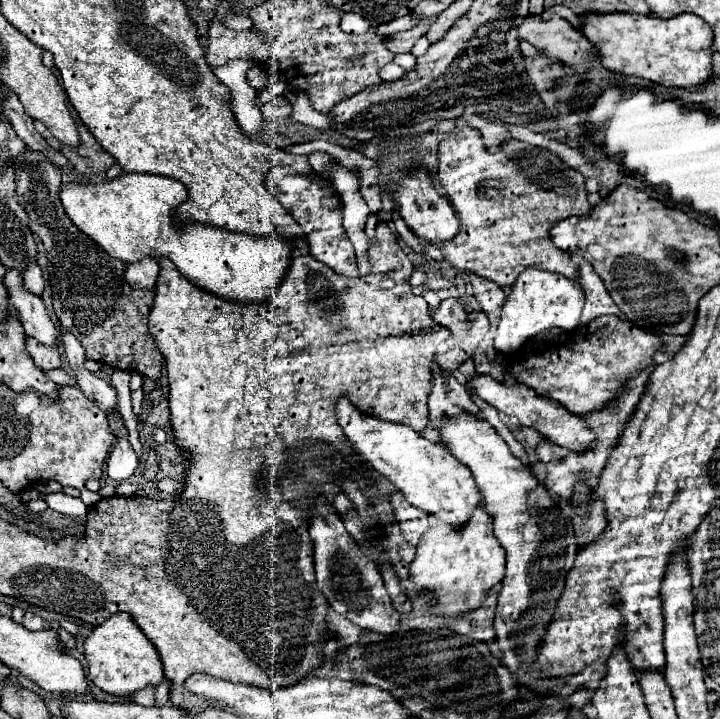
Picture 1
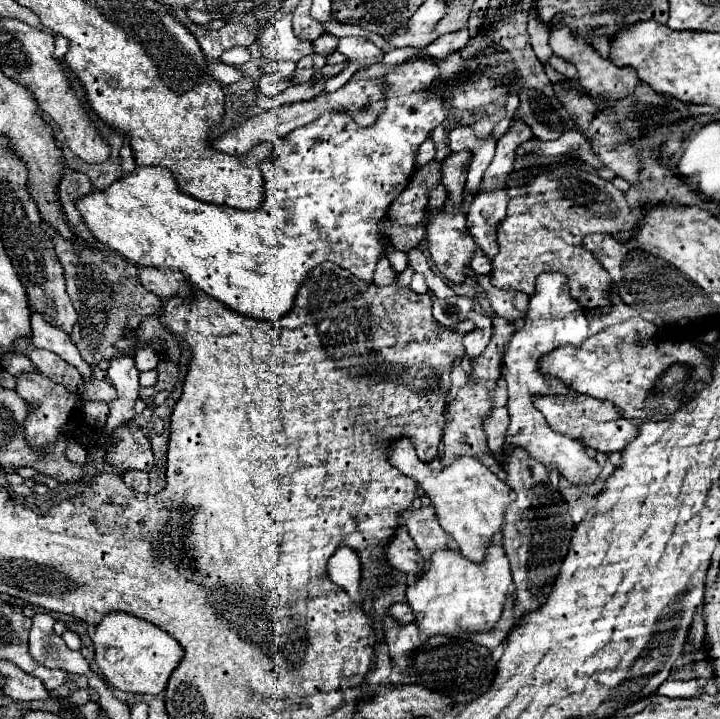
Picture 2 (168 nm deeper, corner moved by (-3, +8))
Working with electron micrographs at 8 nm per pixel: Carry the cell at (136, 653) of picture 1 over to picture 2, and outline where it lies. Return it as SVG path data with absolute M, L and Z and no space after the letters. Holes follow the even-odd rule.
M111 612L101 620L93 634L93 646L101 676L113 688L133 694L161 694L173 668L183 656L183 650L175 638L151 622L139 620L125 612Z

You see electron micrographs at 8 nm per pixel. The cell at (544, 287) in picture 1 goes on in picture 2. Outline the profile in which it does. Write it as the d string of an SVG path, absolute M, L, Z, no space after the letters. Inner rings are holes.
M543 272L535 280L535 292L529 296L529 308L525 312L525 324L511 336L507 350L503 354L503 378L507 380L507 390L509 390L509 402L507 410L511 416L509 430L505 434L505 444L509 448L521 446L525 448L535 460L545 464L549 470L555 468L559 474L563 474L569 482L583 486L591 484L597 474L599 466L593 460L593 456L587 454L587 448L579 444L579 440L573 440L563 434L555 434L543 414L533 408L531 396L533 394L571 394L571 390L555 378L547 378L539 374L537 370L537 360L541 354L573 344L579 346L583 340L589 338L589 328L587 328L587 314L579 306L573 296L569 296L569 280L561 272Z

